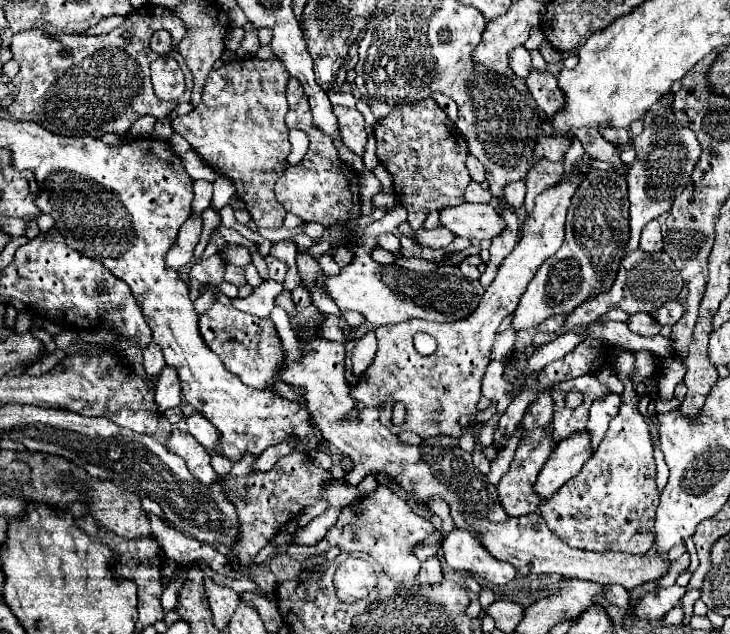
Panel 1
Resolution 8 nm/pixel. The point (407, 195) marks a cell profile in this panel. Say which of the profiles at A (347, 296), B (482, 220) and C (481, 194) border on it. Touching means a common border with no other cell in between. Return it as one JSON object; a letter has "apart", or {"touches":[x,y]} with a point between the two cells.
{"A":{"touches":[405,208]},"B":{"touches":[452,206]},"C":{"touches":[465,190]}}

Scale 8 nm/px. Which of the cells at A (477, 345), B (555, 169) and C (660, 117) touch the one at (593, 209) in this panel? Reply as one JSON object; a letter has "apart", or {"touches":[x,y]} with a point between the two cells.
{"A":{"touches":[557,249]},"B":"apart","C":{"touches":[629,212]}}

